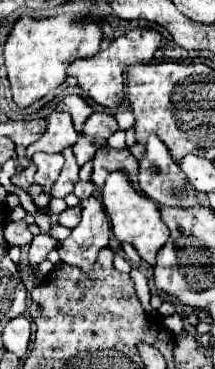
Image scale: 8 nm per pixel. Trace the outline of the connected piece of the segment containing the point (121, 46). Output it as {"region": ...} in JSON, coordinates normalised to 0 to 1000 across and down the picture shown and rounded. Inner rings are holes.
{"region":[[[619,79],[563,100],[544,100],[535,111],[507,117],[507,127],[470,133],[451,149],[414,154],[414,160],[349,160],[330,176],[321,176],[321,192],[312,203],[349,209],[358,225],[377,230],[377,241],[395,247],[395,257],[414,257],[442,279],[479,285],[479,290],[507,290],[507,295],[535,295],[553,279],[563,279],[563,263],[572,263],[572,247],[581,247],[581,192],[609,171],[684,171],[712,160],[721,138],[740,133],[749,122],[749,89],[730,89],[721,79]]]}

